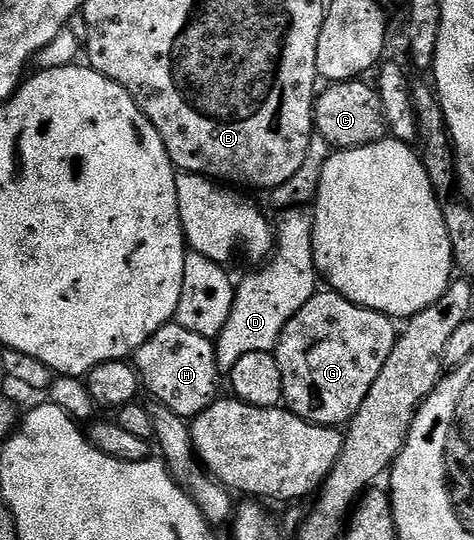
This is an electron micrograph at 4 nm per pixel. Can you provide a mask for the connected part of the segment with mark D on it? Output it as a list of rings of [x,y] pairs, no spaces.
[[[308,204],[282,210],[275,223],[275,250],[263,265],[266,266],[238,282],[231,315],[214,344],[217,366],[222,372],[227,373],[247,353],[274,352],[287,321],[317,293],[319,276],[314,264],[314,209],[314,204]]]

